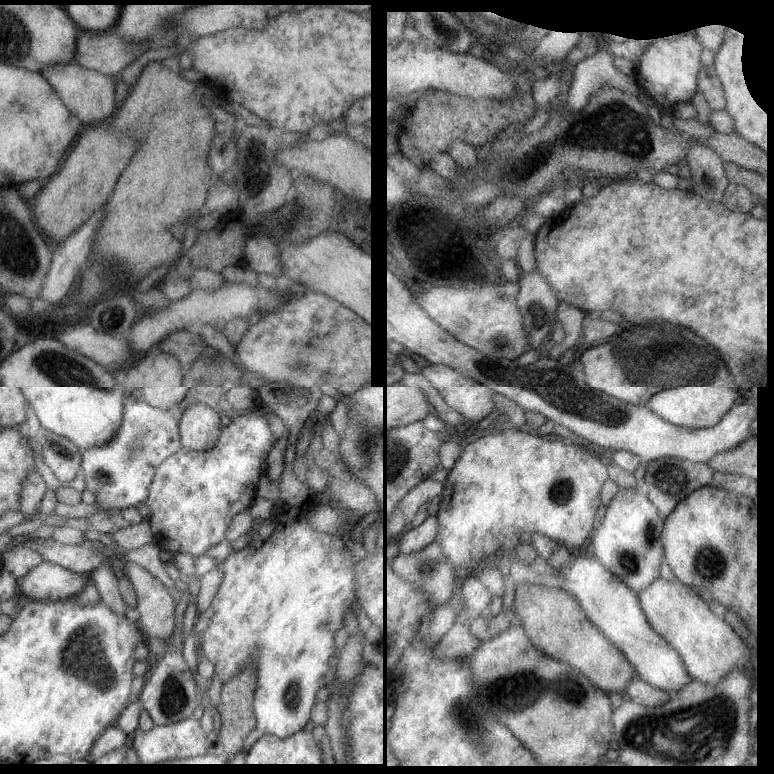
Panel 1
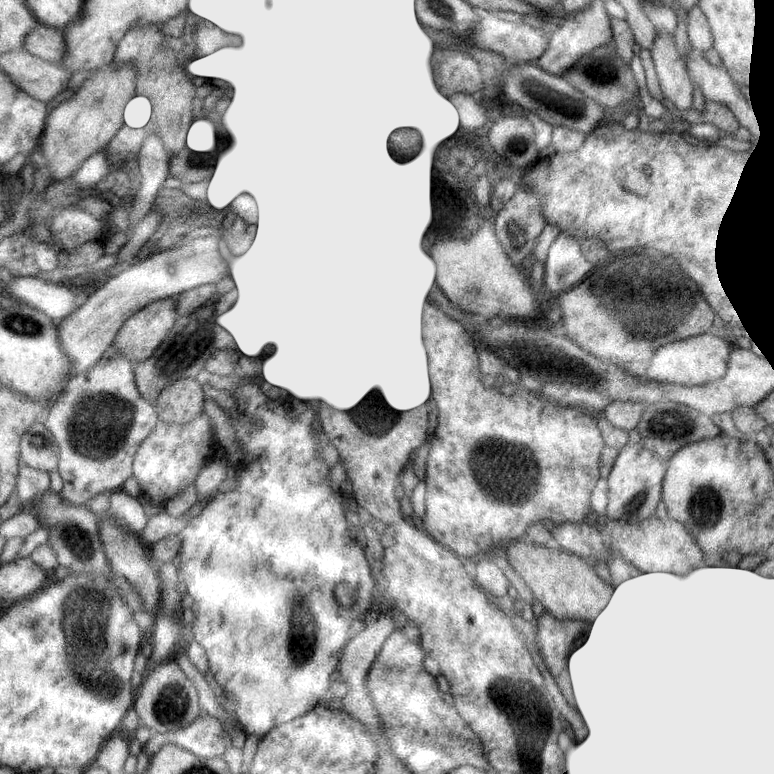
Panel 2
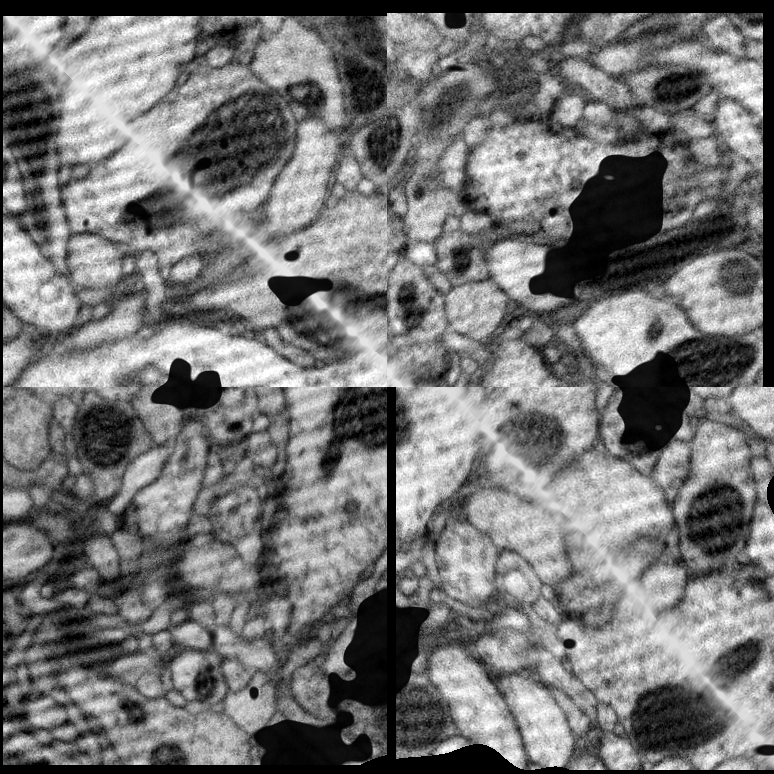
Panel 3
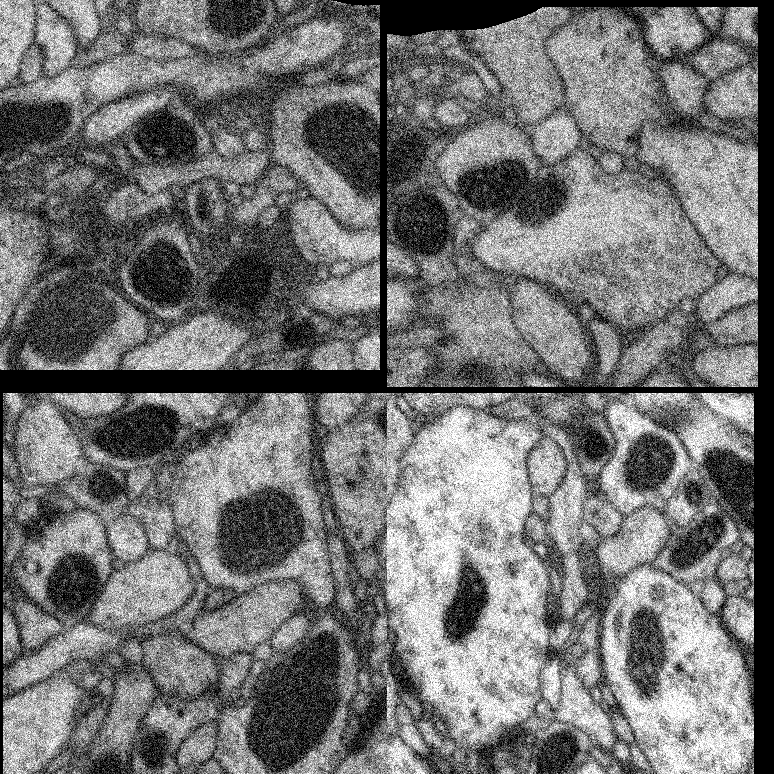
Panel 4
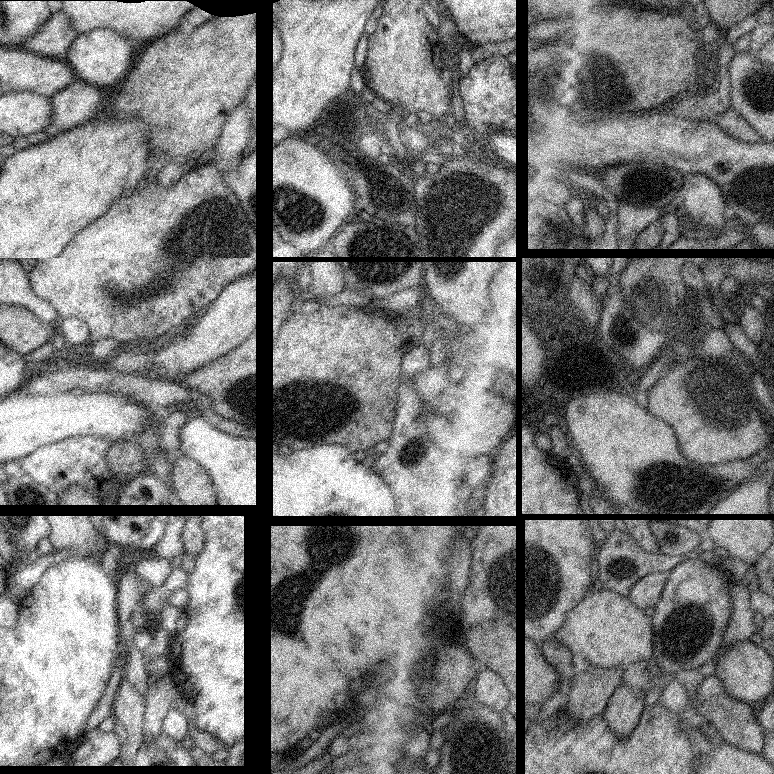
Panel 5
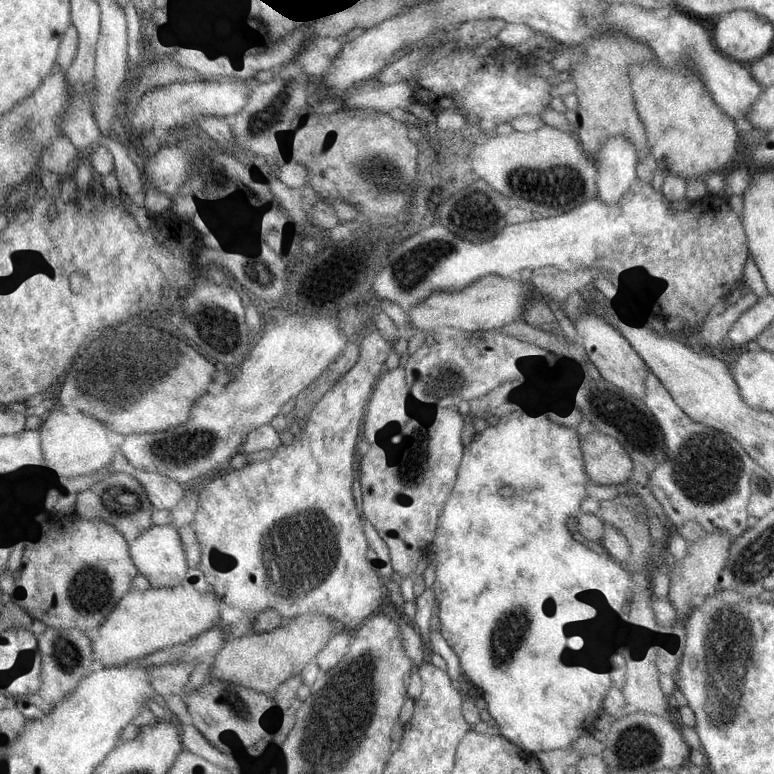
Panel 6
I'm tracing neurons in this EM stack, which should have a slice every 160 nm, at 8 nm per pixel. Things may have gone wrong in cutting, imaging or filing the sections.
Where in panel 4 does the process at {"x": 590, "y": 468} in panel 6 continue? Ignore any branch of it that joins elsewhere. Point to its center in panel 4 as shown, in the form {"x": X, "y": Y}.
{"x": 547, "y": 469}

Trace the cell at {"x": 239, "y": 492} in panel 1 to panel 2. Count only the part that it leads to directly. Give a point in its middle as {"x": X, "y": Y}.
{"x": 167, "y": 462}

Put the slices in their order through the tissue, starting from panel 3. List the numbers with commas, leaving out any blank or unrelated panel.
3, 5, 4, 6, 2, 1

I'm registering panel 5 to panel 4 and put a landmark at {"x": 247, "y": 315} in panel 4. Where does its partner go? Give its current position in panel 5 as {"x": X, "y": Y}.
{"x": 551, "y": 367}

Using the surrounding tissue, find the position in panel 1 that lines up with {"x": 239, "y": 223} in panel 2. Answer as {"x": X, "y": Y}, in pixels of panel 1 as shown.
{"x": 255, "y": 264}

